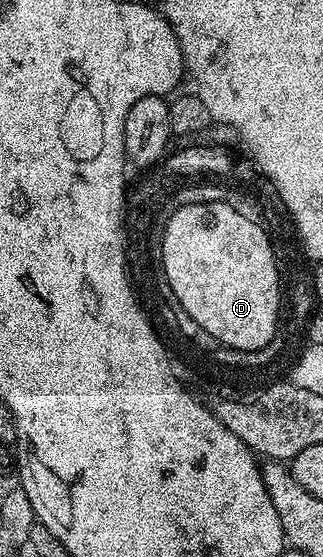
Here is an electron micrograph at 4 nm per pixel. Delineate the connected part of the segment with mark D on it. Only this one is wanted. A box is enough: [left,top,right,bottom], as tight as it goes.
[163,204,276,344]

